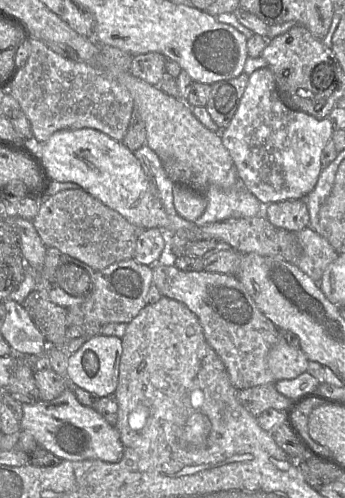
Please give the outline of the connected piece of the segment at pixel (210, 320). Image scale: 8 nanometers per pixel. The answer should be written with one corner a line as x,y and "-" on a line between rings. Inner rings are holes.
170,260
158,261
150,267
153,270
153,284
162,296
183,303
197,316
207,343
224,363
234,387
239,390
276,382
268,368
267,356
282,332
258,309
236,275
205,271
183,272
176,268

